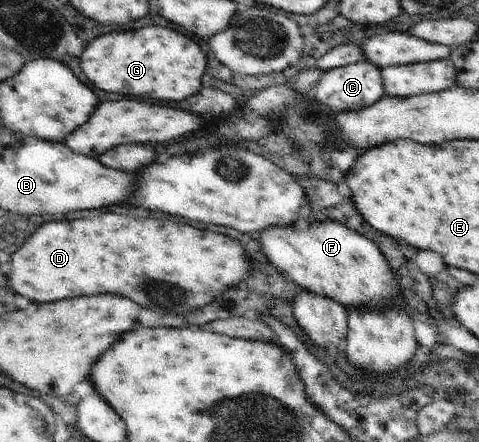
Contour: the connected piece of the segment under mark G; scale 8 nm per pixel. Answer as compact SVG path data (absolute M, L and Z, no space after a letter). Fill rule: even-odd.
M145 26L95 37L79 58L87 83L105 92L125 96L155 94L159 100L181 102L202 89L201 76L207 70L207 55L189 36L163 26Z

